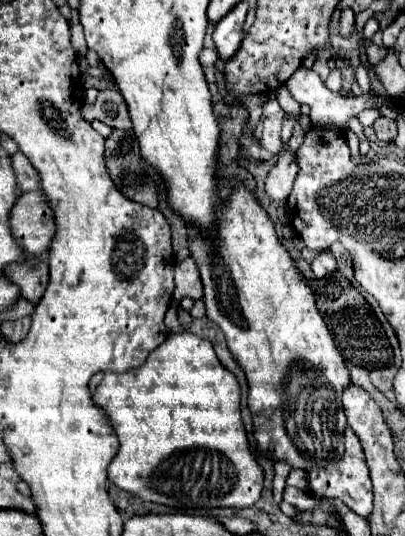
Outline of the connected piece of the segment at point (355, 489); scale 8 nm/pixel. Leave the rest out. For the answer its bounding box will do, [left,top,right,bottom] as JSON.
[308,428,373,518]

